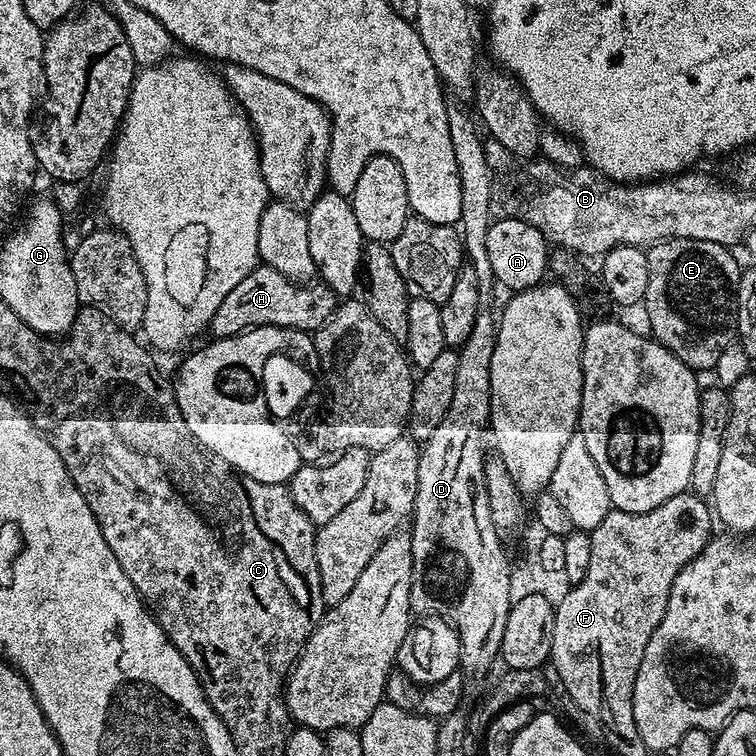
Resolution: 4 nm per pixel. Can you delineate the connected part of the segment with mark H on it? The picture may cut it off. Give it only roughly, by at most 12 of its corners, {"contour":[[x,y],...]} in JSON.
{"contour":[[257,266],[214,310],[213,337],[315,333],[338,297]]}

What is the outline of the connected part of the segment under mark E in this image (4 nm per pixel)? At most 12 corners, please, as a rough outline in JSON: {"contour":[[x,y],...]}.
{"contour":[[722,244],[647,249],[642,309],[686,367],[737,339],[742,264]]}

